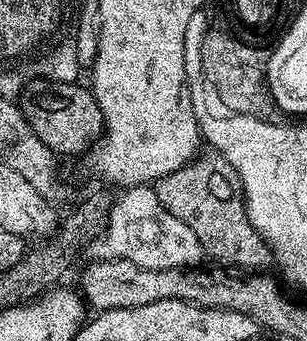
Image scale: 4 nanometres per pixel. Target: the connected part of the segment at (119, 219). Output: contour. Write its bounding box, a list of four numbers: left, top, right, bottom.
[91,186,205,270]

